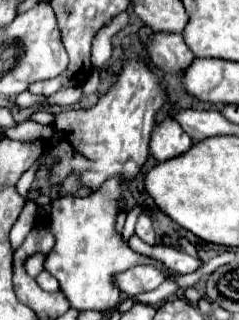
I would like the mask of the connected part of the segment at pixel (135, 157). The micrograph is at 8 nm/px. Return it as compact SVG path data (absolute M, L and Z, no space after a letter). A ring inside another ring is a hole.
M145 59L125 61L119 75L117 75L115 85L105 95L99 97L95 107L85 109L85 111L61 111L61 113L57 113L55 137L45 141L45 151L59 157L59 163L53 165L53 169L51 169L53 181L59 183L69 173L79 173L83 187L99 189L113 175L121 175L125 183L129 179L133 179L149 157L149 135L155 127L155 117L165 103L169 103L169 95L159 85L157 75L151 71L147 61Z

